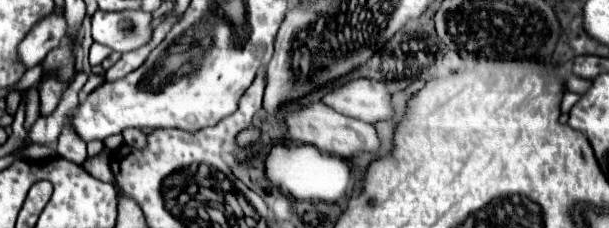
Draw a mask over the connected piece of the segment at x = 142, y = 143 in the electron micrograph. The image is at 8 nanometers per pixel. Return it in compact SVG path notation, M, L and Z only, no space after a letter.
M126 129L122 133L122 137L126 139L126 145L134 147L134 149L144 149L146 147L146 133L140 129Z

